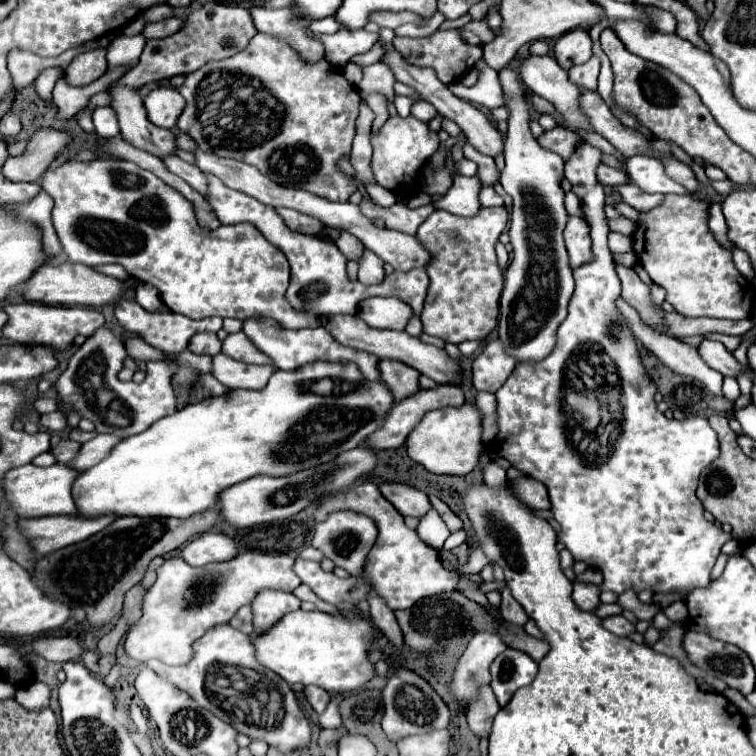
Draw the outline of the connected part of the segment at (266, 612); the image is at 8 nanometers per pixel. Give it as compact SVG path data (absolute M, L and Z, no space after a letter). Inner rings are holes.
M261 590L257 598L253 600L253 624L255 624L255 634L265 632L269 626L273 626L283 614L297 610L299 608L299 598L283 592L283 590Z

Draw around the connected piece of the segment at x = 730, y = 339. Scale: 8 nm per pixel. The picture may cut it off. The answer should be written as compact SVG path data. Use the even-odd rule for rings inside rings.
M705 334L703 338L709 338L709 340L719 340L729 352L733 352L741 342L743 342L743 338L739 338L739 336L723 336L723 334Z

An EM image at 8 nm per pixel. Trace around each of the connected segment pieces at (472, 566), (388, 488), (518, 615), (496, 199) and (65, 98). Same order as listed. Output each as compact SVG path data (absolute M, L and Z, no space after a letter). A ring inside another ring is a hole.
M477 546L477 548L473 548L473 552L469 554L467 564L463 564L461 574L479 574L487 564L493 564L493 562L489 562L489 558L485 558L485 552Z
M385 482L379 486L379 490L403 516L421 518L431 508L427 494L413 488L413 486L397 484L397 482Z
M505 586L503 590L501 590L501 606L499 606L499 610L501 610L501 616L507 620L507 622L513 622L513 624L517 624L517 626L523 626L525 622L527 622L527 614L525 614L525 610L521 608L521 604L511 596L511 590Z
M491 186L483 187L479 194L479 201L482 207L498 207L504 206L504 200L495 194L495 190Z
M127 68L108 69L99 80L87 86L71 86L63 76L57 80L53 90L53 104L57 106L59 118L75 116L93 94L109 88L109 84L120 79L127 72Z

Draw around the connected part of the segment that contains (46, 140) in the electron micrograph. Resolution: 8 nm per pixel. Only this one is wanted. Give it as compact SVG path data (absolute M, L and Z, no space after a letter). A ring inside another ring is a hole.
M37 130L21 156L9 156L1 166L1 174L11 182L37 182L45 168L55 160L57 152L69 142L69 134L57 130Z

